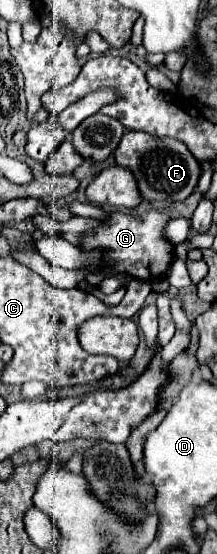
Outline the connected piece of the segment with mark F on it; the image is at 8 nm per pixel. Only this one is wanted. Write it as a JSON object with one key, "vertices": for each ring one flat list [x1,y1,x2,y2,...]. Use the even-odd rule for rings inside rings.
{"vertices":[[127,131,121,137,121,143,115,151,115,161,117,165,133,171,141,195,149,201,185,201,197,187,201,175,199,161,195,161,183,143,169,137,153,137,143,131]]}

